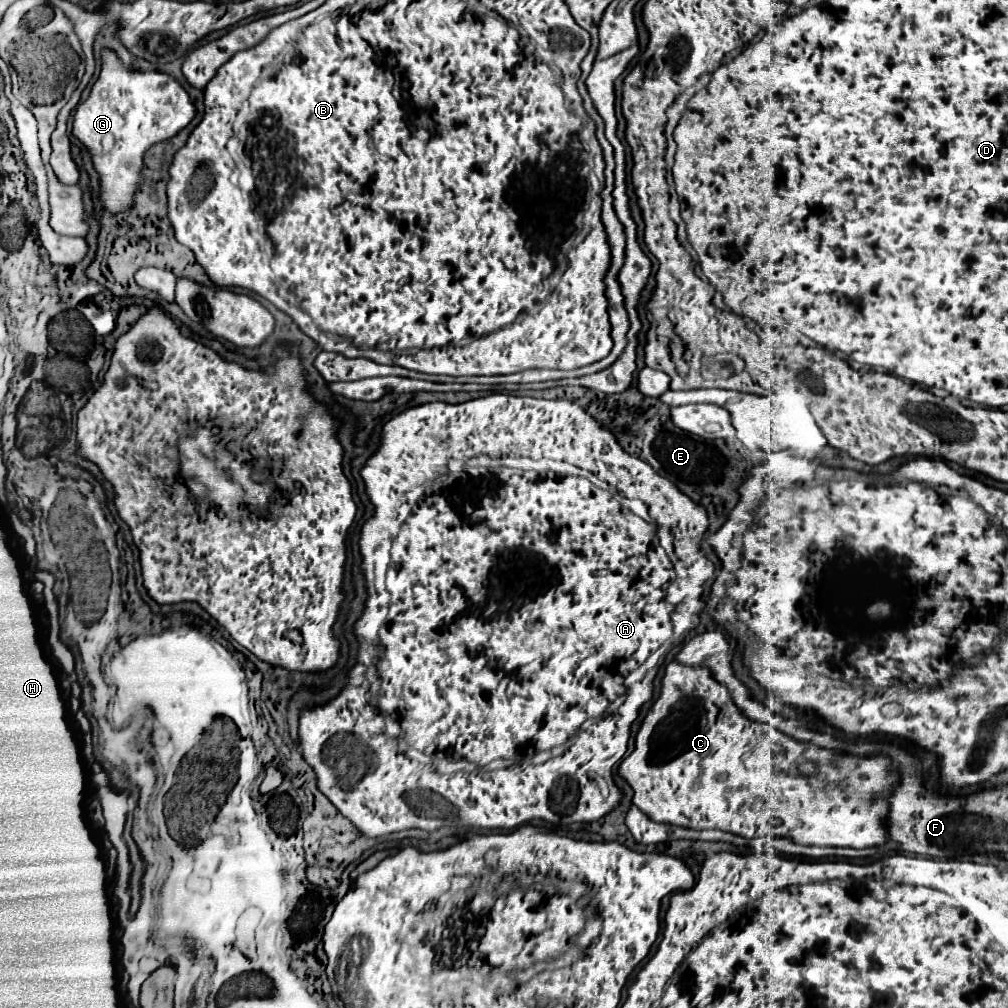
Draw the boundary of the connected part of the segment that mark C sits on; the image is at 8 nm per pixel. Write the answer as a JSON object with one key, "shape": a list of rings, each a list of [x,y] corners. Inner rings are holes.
{"shape":[[[671,662],[665,670],[665,676],[661,680],[661,692],[659,698],[653,702],[649,708],[647,716],[643,718],[639,732],[635,736],[635,750],[629,754],[621,766],[619,766],[619,776],[633,788],[633,804],[637,804],[649,818],[661,822],[661,824],[675,824],[675,826],[685,826],[685,828],[695,828],[695,830],[705,830],[705,828],[717,828],[723,832],[731,832],[737,836],[745,838],[757,838],[757,836],[789,836],[795,842],[801,844],[815,844],[815,846],[843,846],[843,848],[869,848],[883,844],[887,840],[885,834],[885,814],[889,810],[887,798],[895,788],[897,774],[891,770],[891,760],[887,756],[875,756],[875,758],[853,758],[845,756],[835,750],[825,750],[817,748],[813,744],[801,744],[795,742],[793,738],[773,730],[767,724],[761,722],[749,722],[737,706],[733,706],[729,692],[719,682],[713,682],[705,670],[689,670],[687,666],[677,666]]]}

